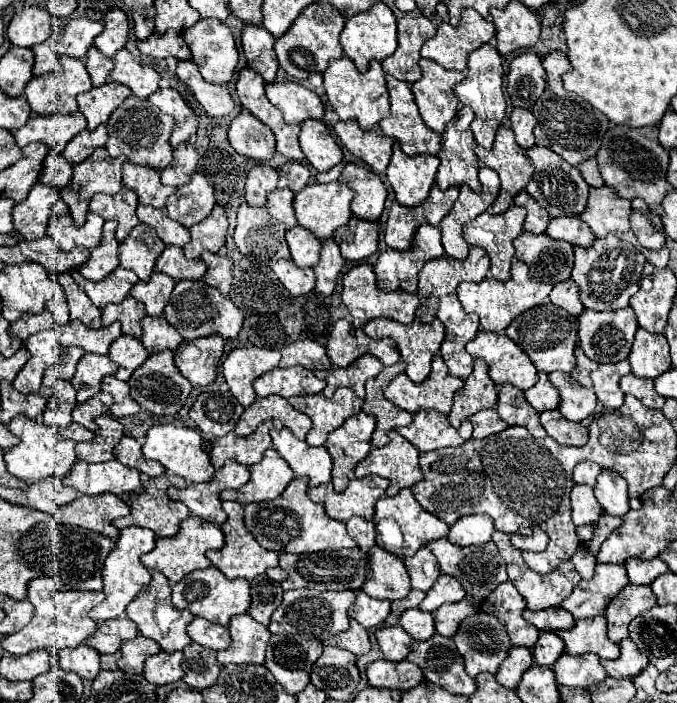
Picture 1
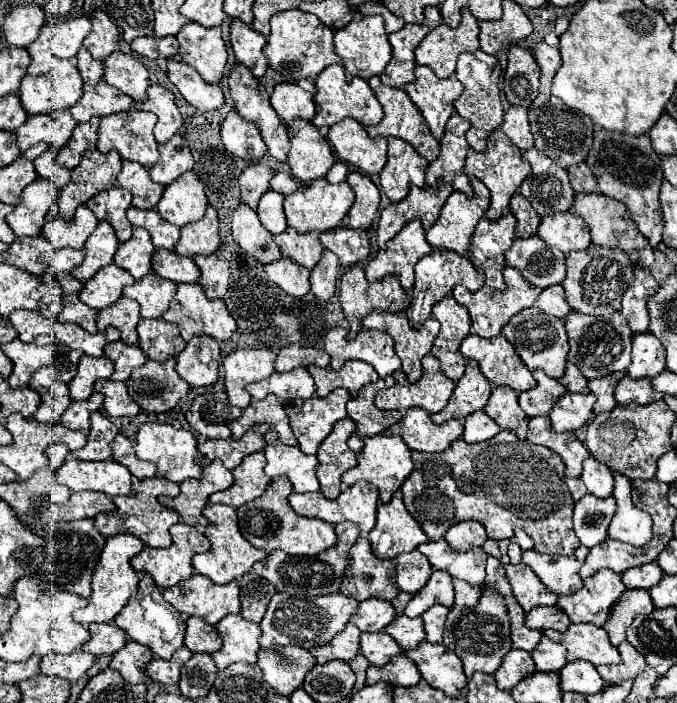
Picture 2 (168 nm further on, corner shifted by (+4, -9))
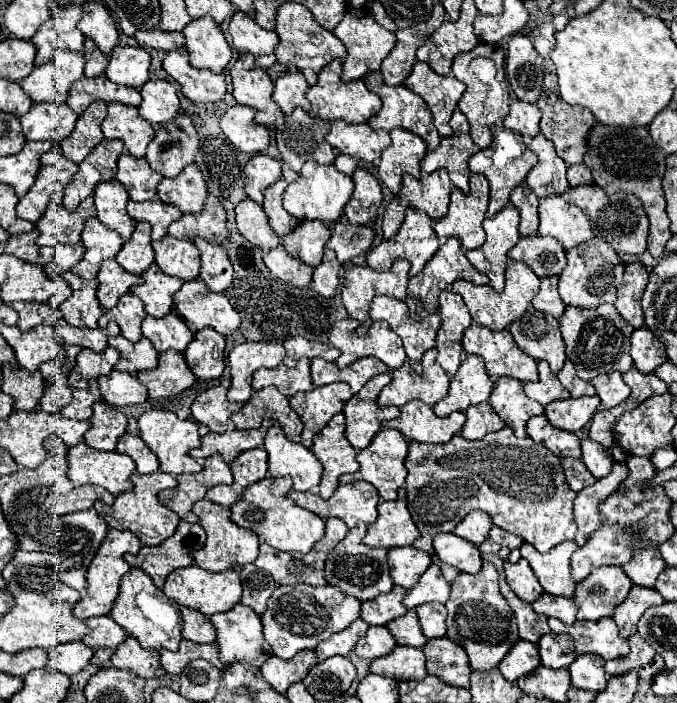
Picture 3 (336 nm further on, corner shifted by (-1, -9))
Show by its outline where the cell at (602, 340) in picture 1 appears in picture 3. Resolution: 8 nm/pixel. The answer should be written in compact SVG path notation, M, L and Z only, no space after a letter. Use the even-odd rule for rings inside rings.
M599 305L597 309L567 307L559 323L567 345L567 359L575 365L577 375L583 381L591 381L601 373L625 373L631 369L633 359L629 355L629 337L633 333L633 327L619 315L613 305Z

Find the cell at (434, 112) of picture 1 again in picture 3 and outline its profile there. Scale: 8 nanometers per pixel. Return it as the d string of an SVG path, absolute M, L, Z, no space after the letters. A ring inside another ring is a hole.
M417 61L413 65L411 75L405 79L405 87L409 87L411 91L415 91L417 95L423 97L429 111L433 113L433 123L435 123L435 129L439 131L439 135L451 137L453 131L451 131L449 119L451 119L461 95L465 93L465 83L461 83L459 79L455 79L451 75L441 77L427 63Z

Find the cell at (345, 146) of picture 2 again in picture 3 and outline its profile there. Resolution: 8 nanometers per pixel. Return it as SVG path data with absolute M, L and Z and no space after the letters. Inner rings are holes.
M335 121L325 139L341 153L357 157L371 165L381 157L383 149L391 145L391 137L387 131L373 131L367 123L353 125Z

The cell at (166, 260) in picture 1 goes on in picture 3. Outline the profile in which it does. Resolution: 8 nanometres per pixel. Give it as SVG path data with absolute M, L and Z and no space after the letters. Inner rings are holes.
M163 237L153 243L155 263L171 277L191 281L199 277L199 251L191 241L179 241L173 237Z

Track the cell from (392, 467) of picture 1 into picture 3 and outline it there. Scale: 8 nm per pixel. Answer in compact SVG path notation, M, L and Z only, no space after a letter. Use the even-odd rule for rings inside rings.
M381 429L373 441L369 443L369 447L365 447L363 451L357 453L357 461L361 463L361 469L359 469L359 475L353 473L353 475L341 475L341 483L353 483L357 479L363 479L363 481L369 481L381 495L383 501L393 501L397 497L397 489L401 485L405 485L405 477L407 477L407 469L405 469L405 459L407 459L407 439L395 431L395 429Z

